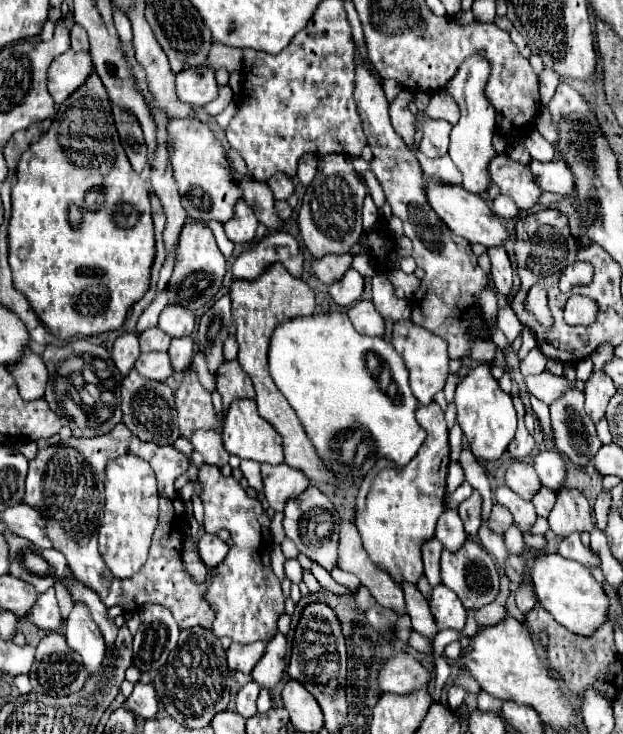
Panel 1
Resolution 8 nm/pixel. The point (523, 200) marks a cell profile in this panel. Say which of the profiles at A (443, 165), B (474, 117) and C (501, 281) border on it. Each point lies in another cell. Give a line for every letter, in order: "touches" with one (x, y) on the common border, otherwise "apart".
A: apart
B: touches (486, 169)
C: apart

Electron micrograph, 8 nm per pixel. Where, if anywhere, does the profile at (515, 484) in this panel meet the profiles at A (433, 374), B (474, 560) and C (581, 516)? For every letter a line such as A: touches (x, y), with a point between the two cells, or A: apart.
A: apart
B: apart
C: apart

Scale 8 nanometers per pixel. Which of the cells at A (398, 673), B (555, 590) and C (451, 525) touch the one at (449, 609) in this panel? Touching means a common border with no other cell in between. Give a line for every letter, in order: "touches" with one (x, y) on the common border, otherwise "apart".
A: apart
B: apart
C: apart

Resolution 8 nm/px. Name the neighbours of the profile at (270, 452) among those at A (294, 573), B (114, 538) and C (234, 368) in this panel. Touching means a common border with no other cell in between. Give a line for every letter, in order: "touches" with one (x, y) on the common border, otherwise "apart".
A: apart
B: apart
C: touches (236, 399)

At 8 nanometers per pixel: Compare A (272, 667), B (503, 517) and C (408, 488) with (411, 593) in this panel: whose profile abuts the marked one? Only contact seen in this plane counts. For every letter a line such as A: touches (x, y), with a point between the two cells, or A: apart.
A: apart
B: apart
C: touches (407, 581)

